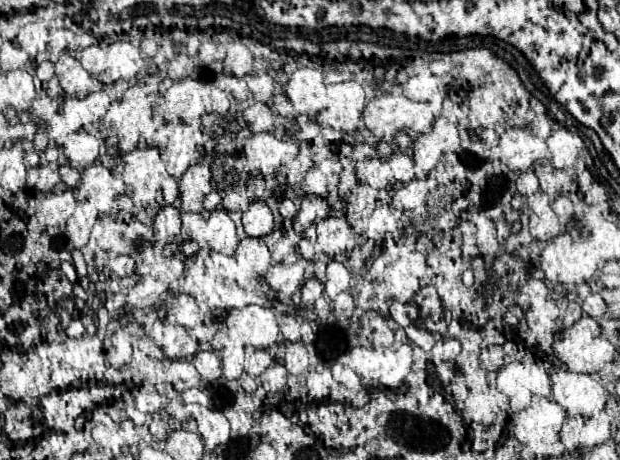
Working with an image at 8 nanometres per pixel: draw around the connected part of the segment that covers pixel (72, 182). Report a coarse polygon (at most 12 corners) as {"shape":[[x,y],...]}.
{"shape":[[69,160],[59,168],[68,188],[79,184],[83,170],[73,168]]}

